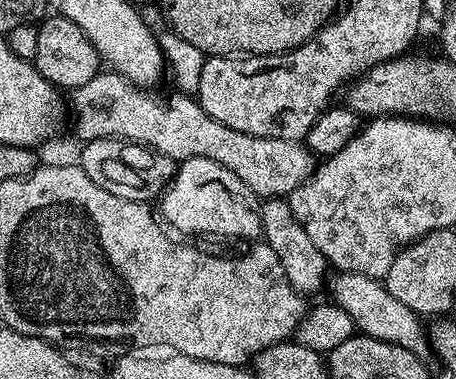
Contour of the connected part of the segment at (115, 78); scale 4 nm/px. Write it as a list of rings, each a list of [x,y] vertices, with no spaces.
[[[99,70],[92,82],[84,82],[84,86],[73,89],[74,96],[74,128],[78,131],[79,141],[112,138],[113,140],[129,140],[131,144],[143,144],[146,148],[156,150],[160,154],[168,154],[175,162],[181,162],[199,156],[212,158],[212,162],[220,162],[224,170],[232,170],[248,190],[252,190],[259,198],[286,198],[299,186],[311,179],[316,172],[316,157],[305,143],[280,138],[256,138],[252,134],[240,134],[240,130],[232,130],[232,126],[224,126],[216,122],[198,105],[193,95],[173,94],[174,96],[157,96],[149,87],[134,84],[113,70]]]

